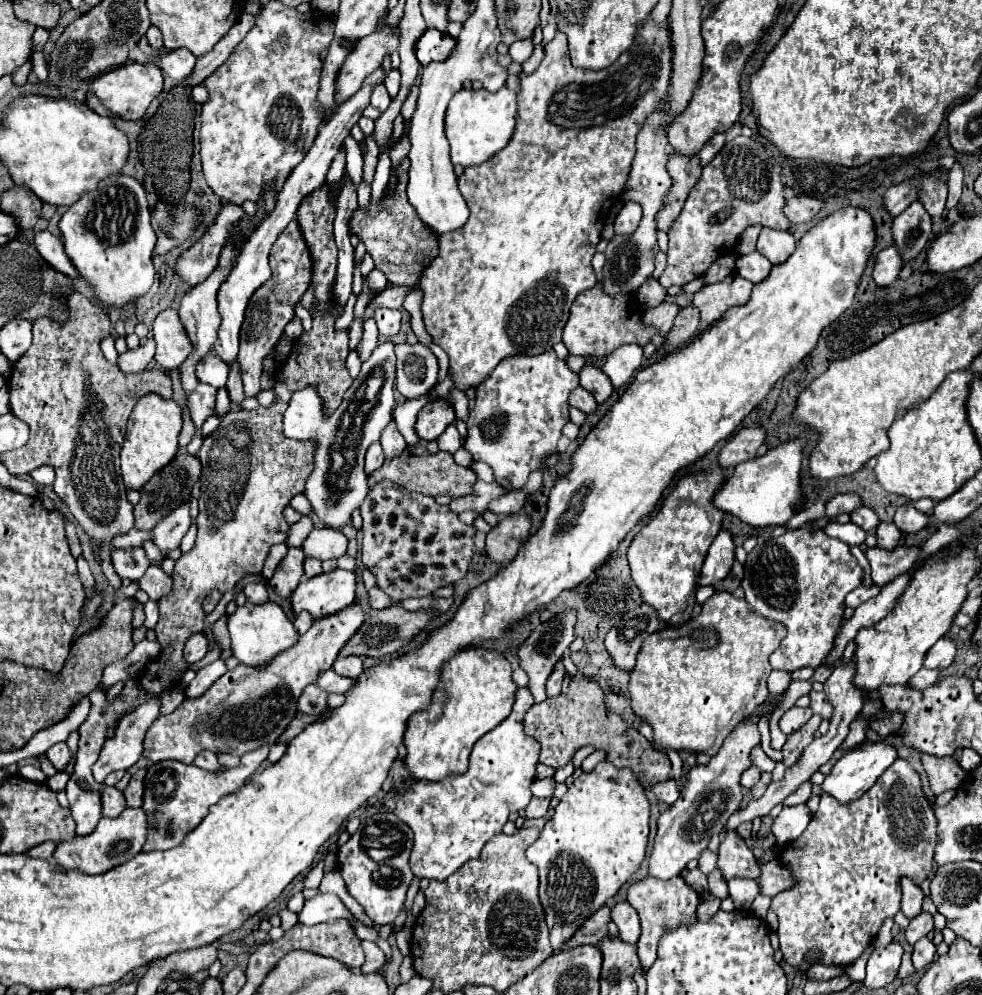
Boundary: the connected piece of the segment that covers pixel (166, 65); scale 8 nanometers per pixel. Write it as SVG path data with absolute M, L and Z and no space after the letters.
M184 48L164 50L158 56L158 68L170 78L186 78L194 70L194 62L196 58L192 56L192 52Z

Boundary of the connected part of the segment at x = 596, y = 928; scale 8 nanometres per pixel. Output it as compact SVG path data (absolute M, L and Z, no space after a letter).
M604 906L600 908L600 912L596 912L594 916L590 916L584 922L584 928L580 928L580 932L576 932L576 936L572 938L572 944L568 944L568 948L580 946L580 944L600 944L600 940L608 934L608 922L610 922L610 908Z

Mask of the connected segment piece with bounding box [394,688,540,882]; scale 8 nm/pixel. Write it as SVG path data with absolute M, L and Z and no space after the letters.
M518 688L512 714L474 744L464 776L448 776L440 782L418 780L396 804L394 814L414 832L410 868L418 880L444 882L464 862L480 856L484 844L502 832L510 812L524 810L532 800L530 784L536 780L540 742L524 732L522 722L532 704L528 688Z

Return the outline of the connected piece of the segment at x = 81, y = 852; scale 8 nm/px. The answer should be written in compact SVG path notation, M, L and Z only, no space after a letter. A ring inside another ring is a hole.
M126 808L116 818L100 818L96 830L86 836L74 836L72 840L62 840L56 844L52 860L62 870L80 870L86 874L104 874L126 856L126 862L132 860L146 842L146 816L142 808Z

